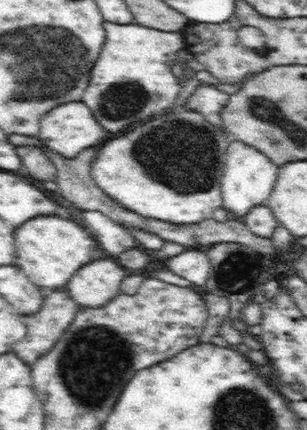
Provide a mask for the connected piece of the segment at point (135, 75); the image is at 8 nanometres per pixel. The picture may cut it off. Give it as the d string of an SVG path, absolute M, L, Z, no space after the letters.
M105 21L104 27L106 41L102 44L98 59L95 59L94 67L91 67L90 81L82 95L82 101L92 110L98 122L110 131L108 134L113 135L130 129L136 121L143 122L150 115L168 111L179 102L182 81L172 74L172 65L181 60L180 51L185 47L185 40L182 32L160 31L135 22L120 25Z

